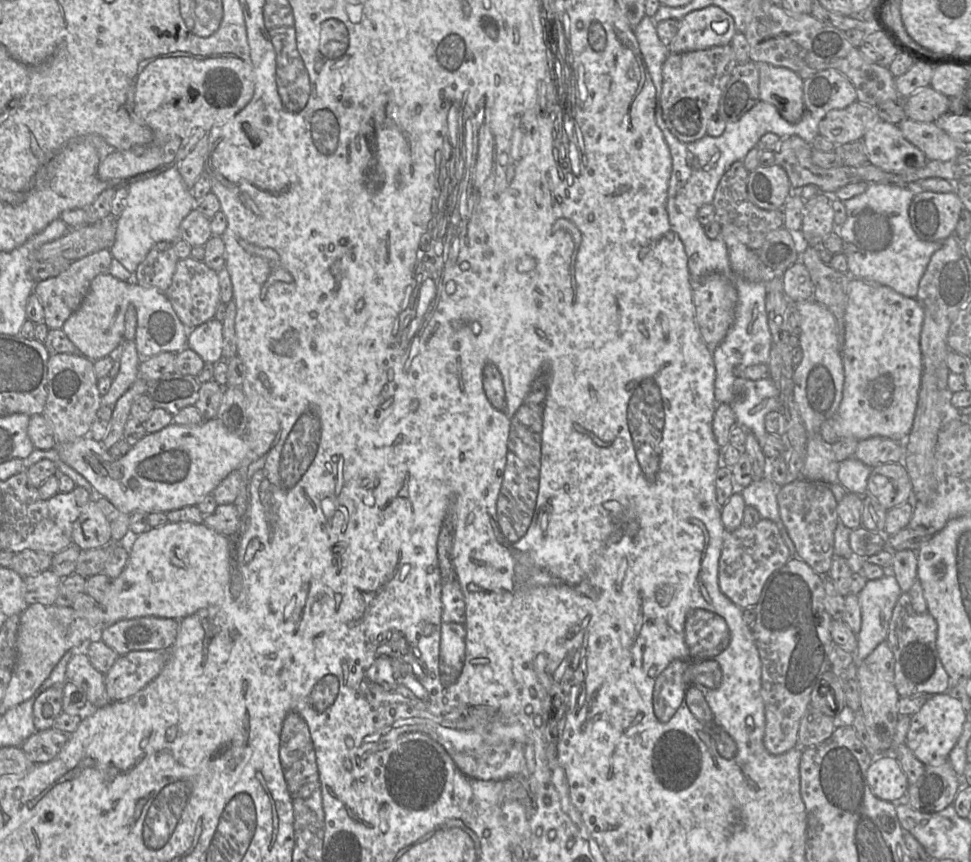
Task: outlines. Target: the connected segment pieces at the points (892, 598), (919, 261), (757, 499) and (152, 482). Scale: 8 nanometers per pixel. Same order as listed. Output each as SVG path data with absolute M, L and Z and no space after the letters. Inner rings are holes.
M890 572L875 580L868 580L857 594L861 608L861 629L854 662L864 660L888 634L894 606L902 590Z
M870 183L865 192L844 201L847 218L837 227L842 243L842 252L848 264L848 274L867 282L888 286L897 293L916 298L919 282L931 256L942 247L943 241L925 241L918 237L909 218L909 207L915 193L905 185Z
M768 460L765 464L765 474L760 480L752 481L741 491L744 502L748 506L753 506L760 514L761 518L773 521L781 534L786 546L789 549L791 557L797 557L794 544L789 537L784 526L777 503L777 492L780 487L770 479L768 471Z
M216 417L195 426L171 423L160 431L146 434L120 458L113 458L100 442L90 436L67 443L56 443L53 448L57 450L64 463L80 473L92 485L96 497L105 497L126 514L137 511L167 513L185 506L197 505L230 472L239 468L248 451L248 445L242 437L229 432Z

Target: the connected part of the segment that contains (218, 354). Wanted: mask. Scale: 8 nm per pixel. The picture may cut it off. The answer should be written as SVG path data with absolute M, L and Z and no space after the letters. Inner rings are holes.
M212 318L189 329L187 347L195 351L205 363L216 363L222 359L223 325Z

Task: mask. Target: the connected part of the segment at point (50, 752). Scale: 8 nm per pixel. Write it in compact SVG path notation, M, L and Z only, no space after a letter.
M54 728L36 731L24 741L21 749L34 764L47 763L60 753L70 735Z

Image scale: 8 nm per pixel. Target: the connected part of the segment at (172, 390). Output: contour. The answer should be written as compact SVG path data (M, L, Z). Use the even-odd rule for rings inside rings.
M173 372L148 382L146 395L154 408L163 408L174 415L182 408L196 403L200 385L195 376Z

